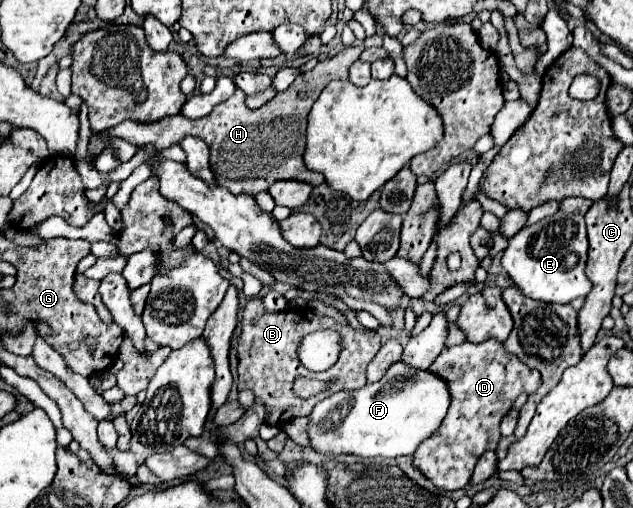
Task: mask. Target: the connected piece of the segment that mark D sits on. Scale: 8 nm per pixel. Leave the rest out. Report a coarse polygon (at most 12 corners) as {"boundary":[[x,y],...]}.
{"boundary":[[496,339],[444,349],[428,371],[450,407],[412,465],[438,489],[470,481],[500,419],[540,373]]}

